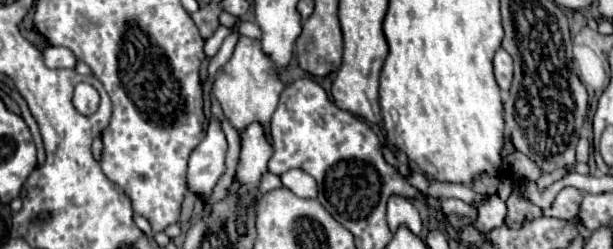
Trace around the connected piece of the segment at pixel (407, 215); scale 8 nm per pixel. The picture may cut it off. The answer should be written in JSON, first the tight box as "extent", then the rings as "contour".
{"extent":[386,197,422,233],"contour":[[[390,197],[386,221],[388,221],[388,227],[392,233],[396,233],[400,225],[408,227],[412,233],[420,233],[420,229],[422,229],[418,209],[412,205],[412,201],[408,201],[404,197]]]}

